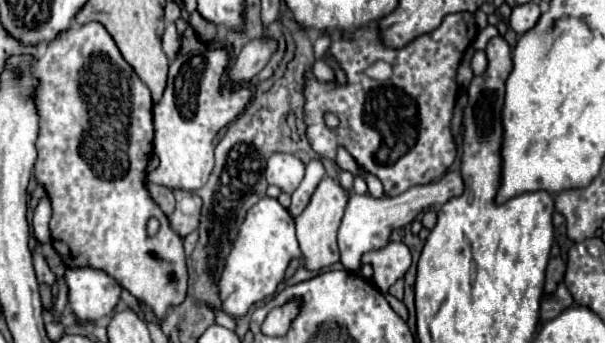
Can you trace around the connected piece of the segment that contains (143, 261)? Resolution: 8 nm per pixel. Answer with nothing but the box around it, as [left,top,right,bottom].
[33,21,187,319]

